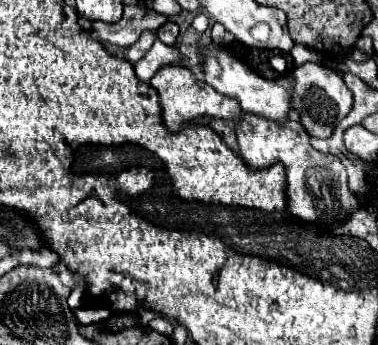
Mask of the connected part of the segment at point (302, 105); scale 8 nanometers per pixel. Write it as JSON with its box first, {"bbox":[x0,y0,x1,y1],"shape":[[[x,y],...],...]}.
{"bbox":[292,64,352,138],"shape":[[[304,64],[294,70],[296,86],[292,90],[292,108],[300,112],[302,126],[308,128],[310,136],[328,138],[336,128],[336,122],[346,118],[352,108],[352,92],[344,86],[344,80],[338,72],[322,66],[322,64]]]}

